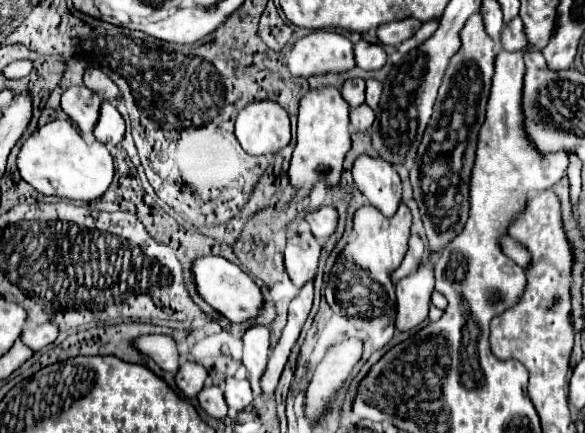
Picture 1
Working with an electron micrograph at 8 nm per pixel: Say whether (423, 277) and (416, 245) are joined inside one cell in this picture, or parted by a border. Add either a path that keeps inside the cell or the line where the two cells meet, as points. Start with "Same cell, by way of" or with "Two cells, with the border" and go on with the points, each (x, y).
Two cells, with the border (395, 285), (402, 278), (414, 273), (428, 255)

